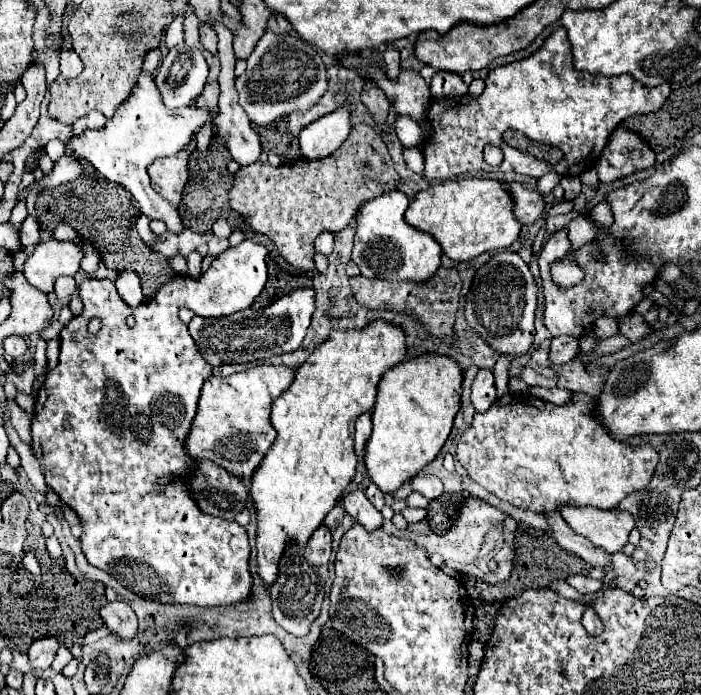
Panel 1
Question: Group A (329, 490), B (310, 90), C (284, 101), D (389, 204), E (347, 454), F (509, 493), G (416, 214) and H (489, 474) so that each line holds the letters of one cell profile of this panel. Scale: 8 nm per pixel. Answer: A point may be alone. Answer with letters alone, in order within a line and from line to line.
A E
B C
D
F H
G

